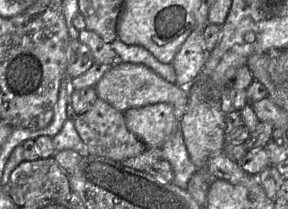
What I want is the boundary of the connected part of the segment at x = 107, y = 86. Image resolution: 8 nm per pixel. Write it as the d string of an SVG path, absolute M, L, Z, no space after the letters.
M117 61L112 67L103 75L100 81L95 86L97 95L102 100L108 102L114 108L125 112L130 108L141 107L154 103L169 103L173 106L175 116L179 120L179 129L180 129L180 120L185 114L187 109L187 104L189 100L189 95L187 88L180 87L176 83L171 83L163 79L161 76L156 74L152 69L147 67L144 64L136 64L130 62L121 62Z

